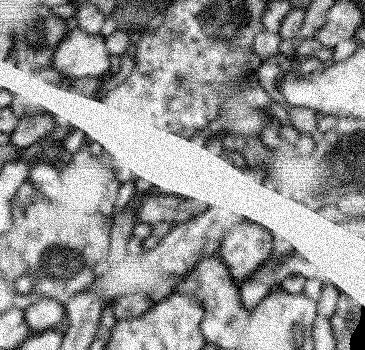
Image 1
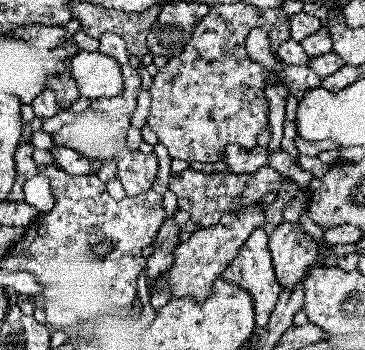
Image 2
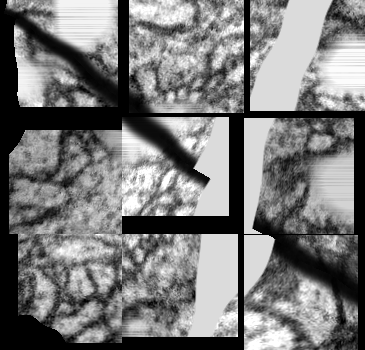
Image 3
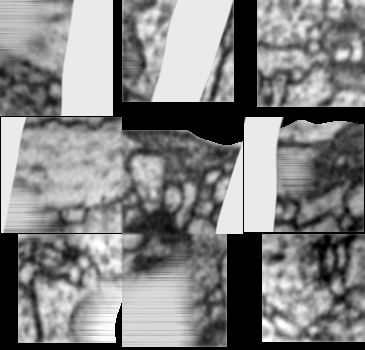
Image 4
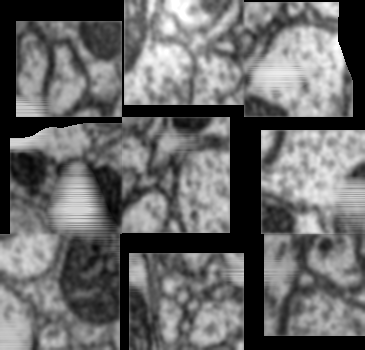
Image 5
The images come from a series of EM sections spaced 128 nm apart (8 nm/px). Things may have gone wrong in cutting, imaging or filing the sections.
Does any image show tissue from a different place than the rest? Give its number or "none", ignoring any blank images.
5

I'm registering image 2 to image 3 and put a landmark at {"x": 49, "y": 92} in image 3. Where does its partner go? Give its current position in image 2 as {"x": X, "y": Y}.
{"x": 15, "y": 134}

